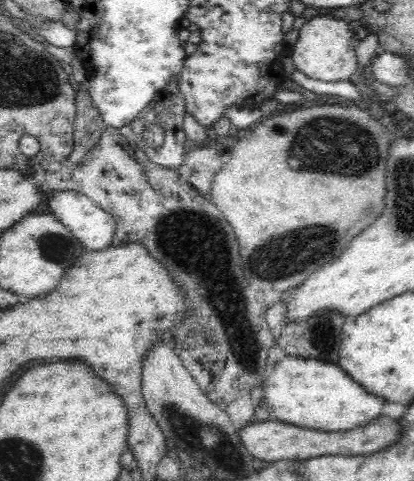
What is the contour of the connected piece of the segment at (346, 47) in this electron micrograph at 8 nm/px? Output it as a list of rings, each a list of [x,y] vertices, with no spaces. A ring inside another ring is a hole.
[[[323,11],[310,13],[308,20],[299,30],[300,36],[289,59],[290,65],[312,79],[324,82],[351,82],[351,77],[357,69],[354,51],[358,43],[356,28],[360,26],[352,26],[349,22],[328,16]]]

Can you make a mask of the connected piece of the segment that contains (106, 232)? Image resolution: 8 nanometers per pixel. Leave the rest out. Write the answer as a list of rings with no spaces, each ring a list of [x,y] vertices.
[[[57,191],[48,202],[50,212],[89,252],[98,252],[112,244],[116,221],[105,209],[81,192]]]

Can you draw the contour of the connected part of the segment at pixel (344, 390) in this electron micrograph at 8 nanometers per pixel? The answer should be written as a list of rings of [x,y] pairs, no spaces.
[[[286,355],[275,364],[268,382],[253,390],[257,403],[272,408],[278,421],[315,431],[338,432],[364,426],[380,416],[384,400],[354,384],[338,364]]]

